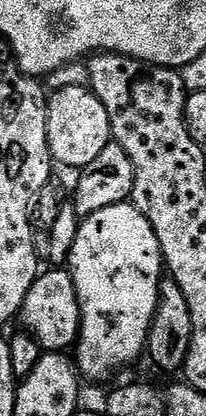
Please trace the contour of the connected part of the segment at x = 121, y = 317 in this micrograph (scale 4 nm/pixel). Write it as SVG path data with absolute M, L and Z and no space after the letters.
M130 201L101 208L101 212L93 212L79 222L79 230L75 234L75 243L66 265L79 297L81 325L77 339L78 369L84 375L107 374L110 370L133 361L138 354L142 355L147 345L152 316L155 315L156 304L159 302L159 283L165 270L161 244L146 216Z

